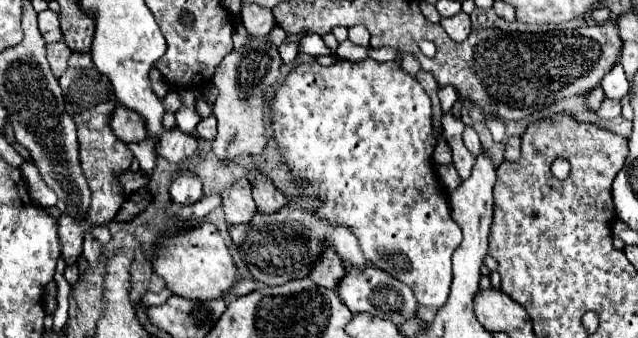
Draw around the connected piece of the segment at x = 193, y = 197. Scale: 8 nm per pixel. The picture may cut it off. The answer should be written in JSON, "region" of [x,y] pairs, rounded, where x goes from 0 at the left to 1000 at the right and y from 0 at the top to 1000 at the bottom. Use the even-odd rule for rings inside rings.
{"region":[[[293,506],[293,512],[284,512],[271,536],[265,571],[268,571],[268,589],[274,601],[284,601],[284,607],[306,601],[306,595],[312,595],[318,583],[318,547],[315,547],[315,530],[306,512]]]}

